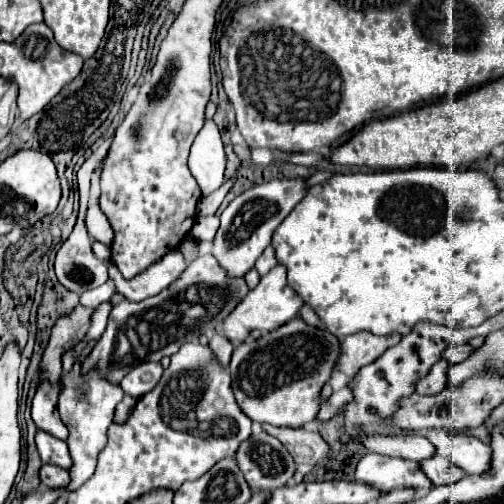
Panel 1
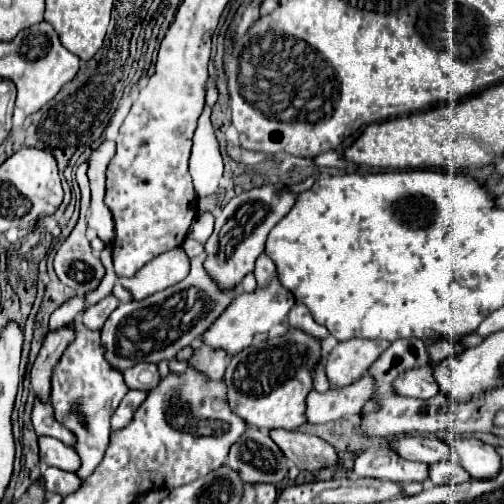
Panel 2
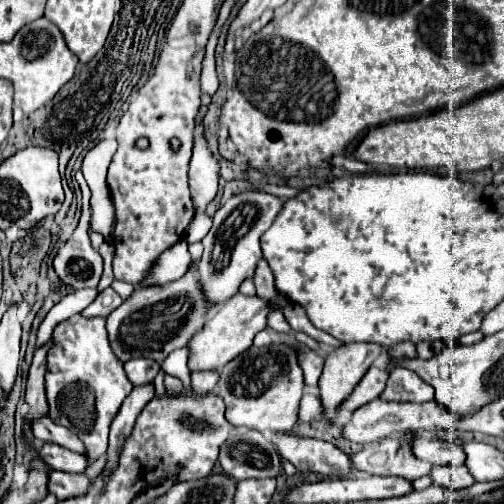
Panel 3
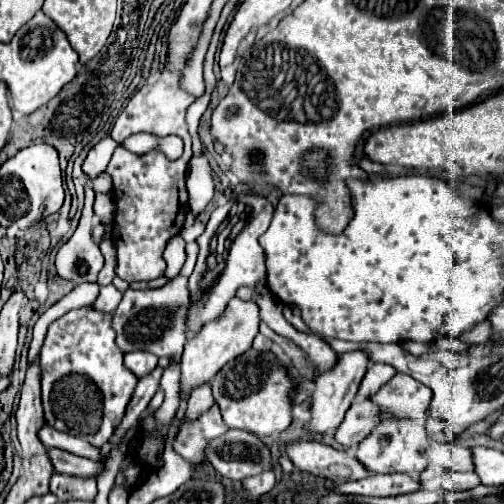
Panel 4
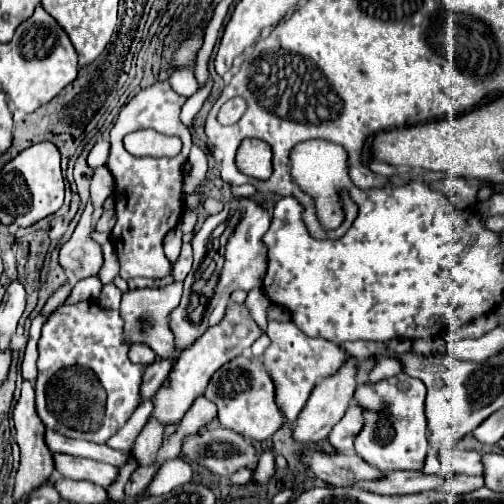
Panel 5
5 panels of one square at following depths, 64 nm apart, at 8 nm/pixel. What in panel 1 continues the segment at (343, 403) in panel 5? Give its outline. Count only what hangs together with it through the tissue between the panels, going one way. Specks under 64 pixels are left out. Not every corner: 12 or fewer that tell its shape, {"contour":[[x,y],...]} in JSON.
{"contour":[[356,332],[342,342],[338,370],[350,378],[394,344]]}

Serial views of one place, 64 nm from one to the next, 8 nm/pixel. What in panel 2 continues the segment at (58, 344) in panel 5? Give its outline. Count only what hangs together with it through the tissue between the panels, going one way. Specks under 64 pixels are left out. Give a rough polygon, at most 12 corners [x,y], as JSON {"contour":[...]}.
{"contour":[[80,320],[54,368],[56,420],[86,480],[128,388]]}

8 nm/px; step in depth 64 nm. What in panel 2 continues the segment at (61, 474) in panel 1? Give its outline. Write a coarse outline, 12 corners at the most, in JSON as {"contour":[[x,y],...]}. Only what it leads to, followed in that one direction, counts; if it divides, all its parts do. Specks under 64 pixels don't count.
{"contour":[[46,468],[42,474],[50,494],[66,496],[80,488],[70,472]]}

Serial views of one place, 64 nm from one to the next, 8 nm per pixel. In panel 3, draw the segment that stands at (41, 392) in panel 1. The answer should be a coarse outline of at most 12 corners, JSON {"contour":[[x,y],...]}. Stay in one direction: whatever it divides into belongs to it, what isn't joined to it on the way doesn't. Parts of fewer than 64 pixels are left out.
{"contour":[[48,414],[32,424],[36,440],[56,442],[84,454],[72,430],[54,424]]}

